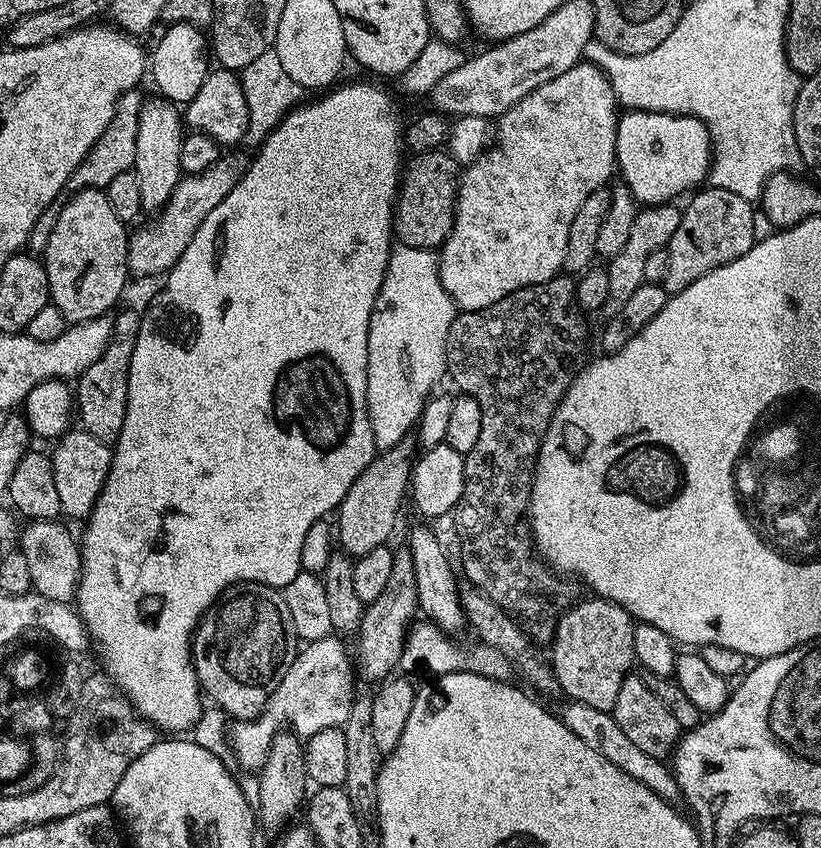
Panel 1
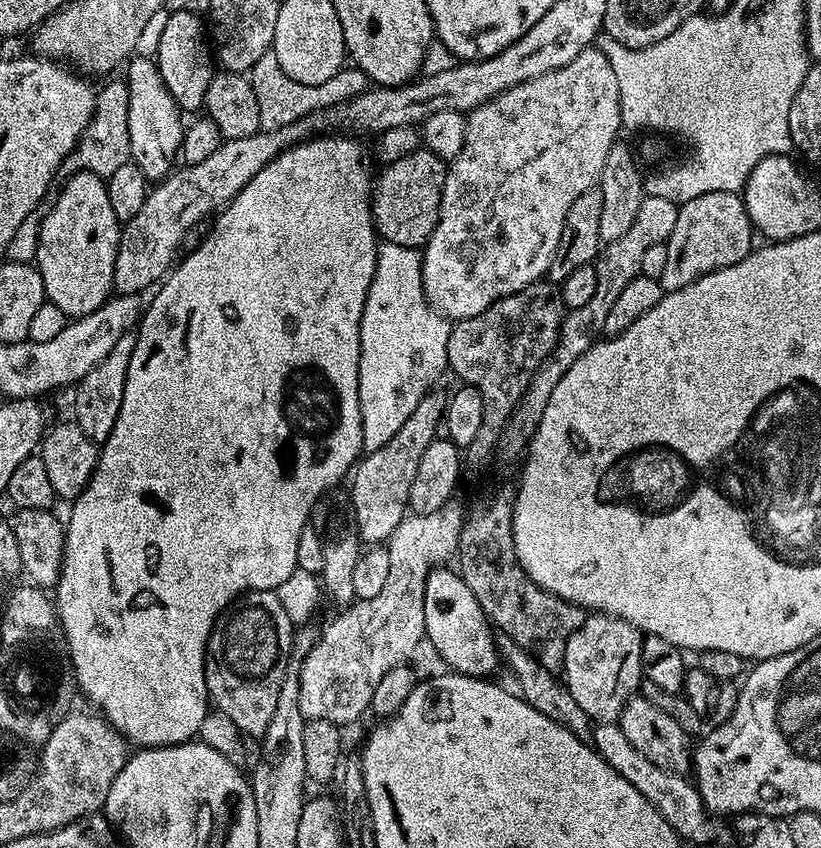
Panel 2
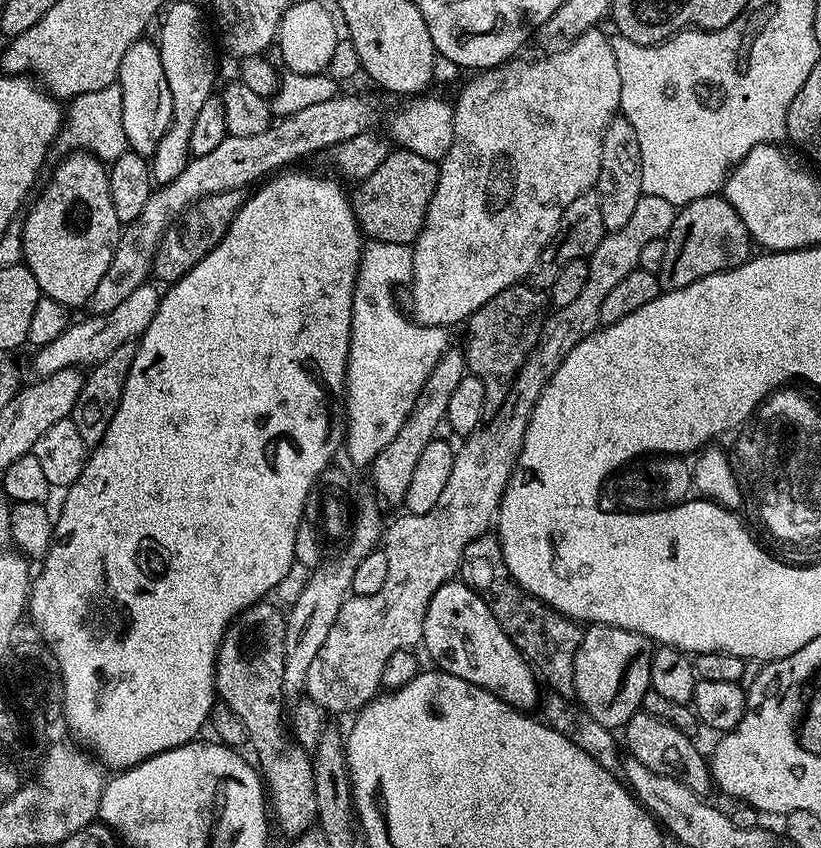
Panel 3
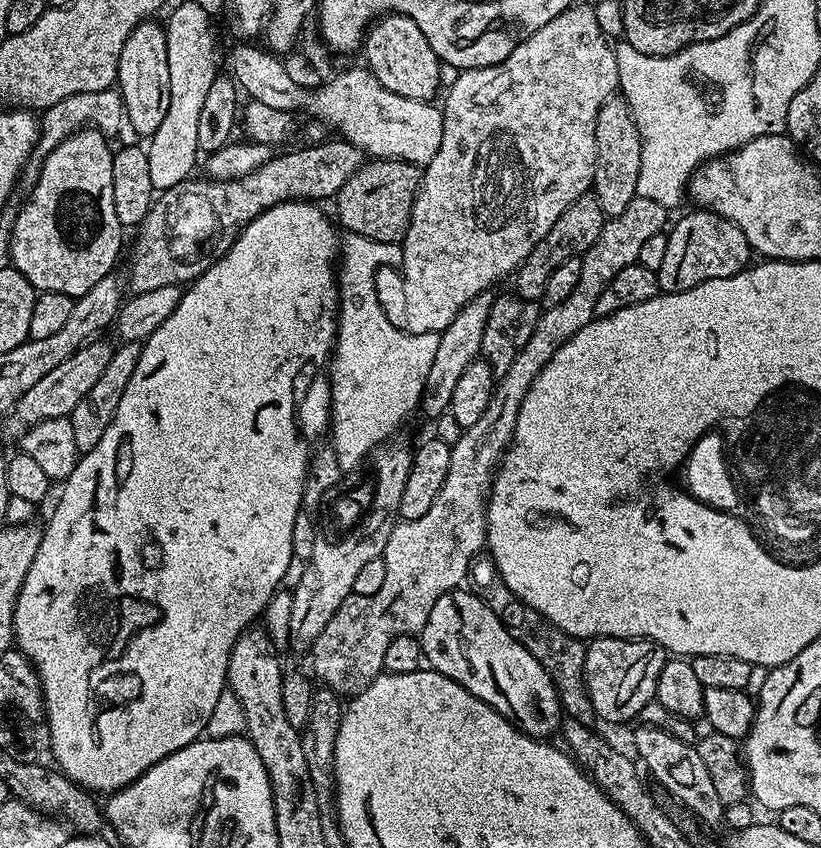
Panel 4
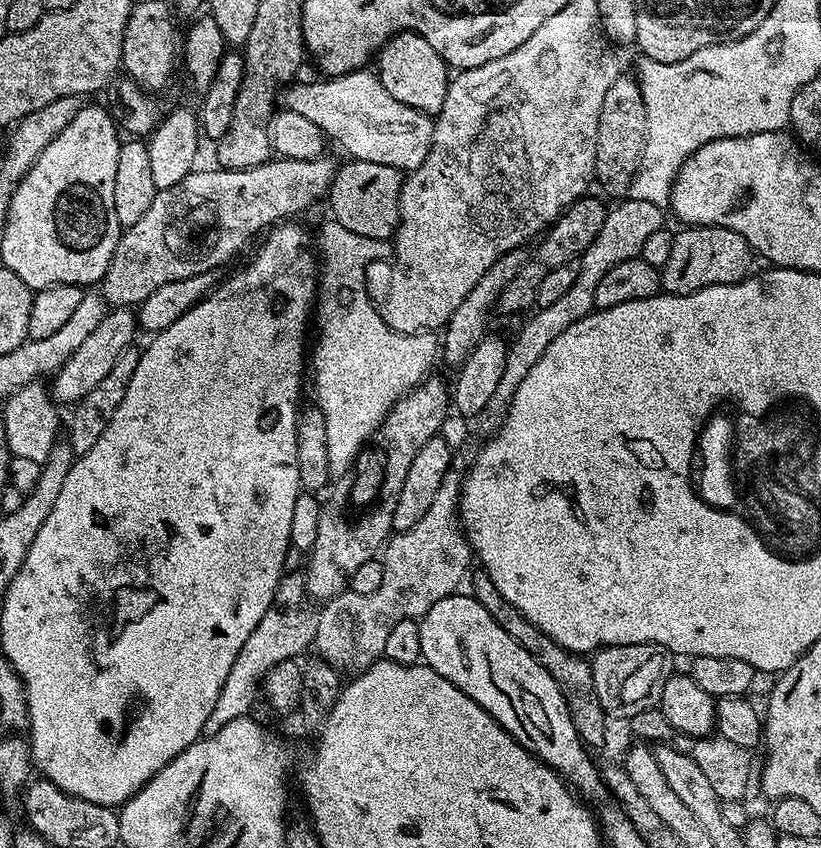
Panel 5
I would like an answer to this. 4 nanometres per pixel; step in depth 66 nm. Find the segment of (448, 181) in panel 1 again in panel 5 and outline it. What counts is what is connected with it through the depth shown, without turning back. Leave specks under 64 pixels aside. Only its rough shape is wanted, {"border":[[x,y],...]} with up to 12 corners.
{"border":[[349,159],[328,187],[331,219],[391,241],[405,173]]}

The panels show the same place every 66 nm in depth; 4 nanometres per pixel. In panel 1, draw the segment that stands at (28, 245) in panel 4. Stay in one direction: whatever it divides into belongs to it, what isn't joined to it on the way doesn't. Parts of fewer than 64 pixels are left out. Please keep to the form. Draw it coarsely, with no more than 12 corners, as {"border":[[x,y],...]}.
{"border":[[80,188],[42,254],[73,324],[109,315],[130,232],[107,191]]}

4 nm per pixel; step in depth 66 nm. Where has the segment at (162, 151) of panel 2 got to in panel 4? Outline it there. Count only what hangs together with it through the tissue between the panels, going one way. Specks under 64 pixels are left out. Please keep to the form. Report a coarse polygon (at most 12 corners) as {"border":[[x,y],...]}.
{"border":[[147,18],[118,58],[127,127],[149,138],[170,107],[167,34]]}

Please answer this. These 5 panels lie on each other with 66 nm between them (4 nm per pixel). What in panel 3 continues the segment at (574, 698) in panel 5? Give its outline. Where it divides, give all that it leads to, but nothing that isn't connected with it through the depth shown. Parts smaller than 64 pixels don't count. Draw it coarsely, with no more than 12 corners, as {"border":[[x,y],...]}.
{"border":[[495,535],[459,579],[551,691],[575,697],[584,628],[510,574]]}

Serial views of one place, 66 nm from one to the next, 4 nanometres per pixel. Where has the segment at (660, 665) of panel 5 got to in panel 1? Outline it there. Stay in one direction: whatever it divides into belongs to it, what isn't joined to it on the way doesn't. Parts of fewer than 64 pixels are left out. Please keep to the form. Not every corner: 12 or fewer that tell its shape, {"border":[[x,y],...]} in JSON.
{"border":[[613,600],[573,603],[550,645],[559,691],[611,712],[636,624]]}

